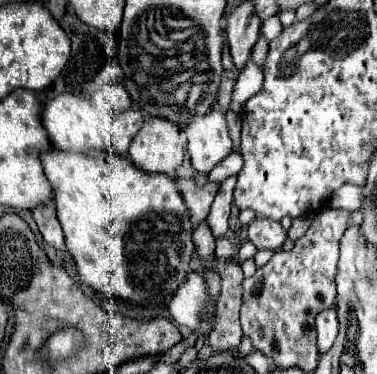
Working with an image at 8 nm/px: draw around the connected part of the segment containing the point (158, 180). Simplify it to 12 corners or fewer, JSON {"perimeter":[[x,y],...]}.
{"perimeter":[[40,152],[80,280],[168,304],[194,252],[166,174]]}

